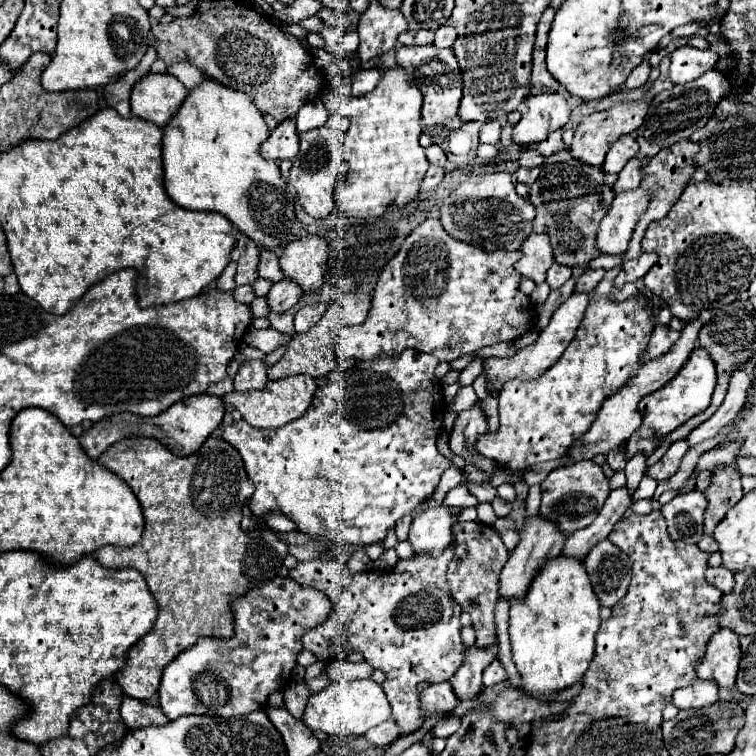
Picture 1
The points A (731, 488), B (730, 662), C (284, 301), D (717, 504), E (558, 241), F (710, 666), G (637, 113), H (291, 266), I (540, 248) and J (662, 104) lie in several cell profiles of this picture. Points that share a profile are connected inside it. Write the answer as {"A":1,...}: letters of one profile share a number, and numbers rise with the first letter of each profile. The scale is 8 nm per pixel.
{"A":1,"B":2,"C":3,"D":1,"E":4,"F":2,"G":5,"H":6,"I":7,"J":8}

